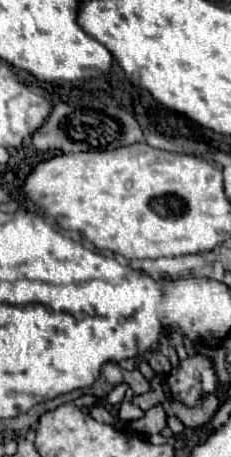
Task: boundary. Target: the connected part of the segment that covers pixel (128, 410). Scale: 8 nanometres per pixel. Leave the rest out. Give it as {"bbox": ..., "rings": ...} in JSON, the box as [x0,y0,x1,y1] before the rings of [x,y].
{"bbox":[118,389,144,423],"rings":[[[128,389],[122,403],[120,403],[120,411],[118,411],[118,417],[120,417],[124,423],[132,423],[132,421],[136,421],[136,419],[140,419],[140,417],[144,415],[144,411],[142,411],[140,407],[134,407],[134,405],[130,403],[130,399],[132,399],[132,391]]]}

